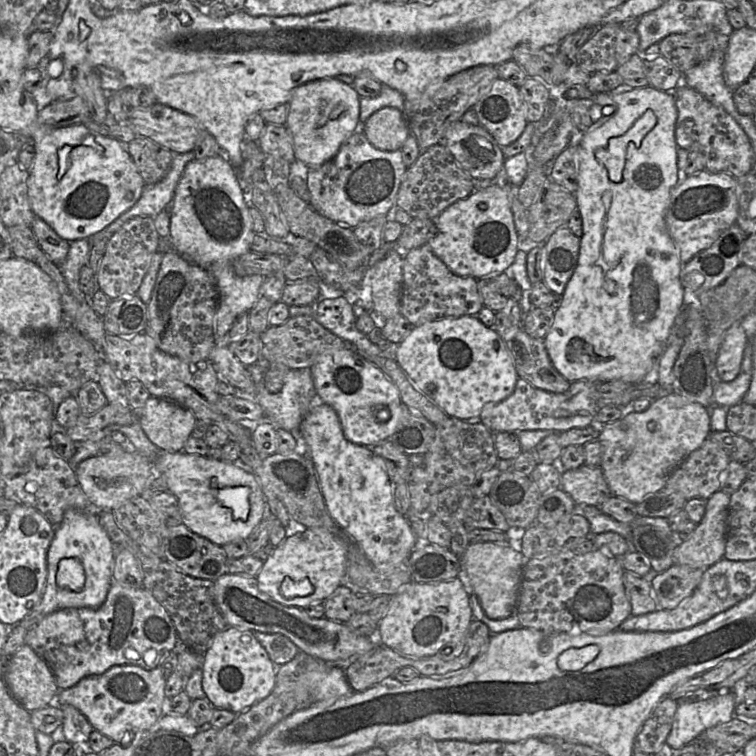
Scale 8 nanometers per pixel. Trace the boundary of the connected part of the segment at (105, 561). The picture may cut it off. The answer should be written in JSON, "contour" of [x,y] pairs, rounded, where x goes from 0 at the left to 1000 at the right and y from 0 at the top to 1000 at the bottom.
{"contour":[[[90,673],[81,692],[73,697],[71,710],[62,729],[62,766],[56,791],[49,803],[24,825],[38,833],[57,820],[62,813],[87,804],[130,804],[144,782],[149,769],[152,722],[132,693],[130,683],[102,673]]]}

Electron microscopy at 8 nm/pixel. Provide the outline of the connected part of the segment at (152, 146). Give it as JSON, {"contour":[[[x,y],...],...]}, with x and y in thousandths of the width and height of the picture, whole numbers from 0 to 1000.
{"contour":[[[181,180],[167,196],[193,245],[212,239],[224,226],[229,202],[197,183]]]}

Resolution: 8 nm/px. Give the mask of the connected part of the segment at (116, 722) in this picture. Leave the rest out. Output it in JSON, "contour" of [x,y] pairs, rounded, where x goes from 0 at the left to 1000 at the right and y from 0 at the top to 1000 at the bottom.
{"contour":[[[176,878],[152,880],[136,892],[112,896],[98,907],[78,913],[65,933],[98,934],[115,950],[124,966],[134,968],[152,983],[171,985],[184,968],[197,964],[216,947],[218,902],[220,896],[213,880],[200,886]]]}

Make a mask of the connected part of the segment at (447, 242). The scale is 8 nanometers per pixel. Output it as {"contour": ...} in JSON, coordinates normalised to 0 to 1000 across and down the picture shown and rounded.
{"contour":[[[656,242],[595,271],[575,290],[575,299],[577,310],[565,325],[602,364],[634,370],[668,360],[680,347],[685,310],[673,255]]]}

